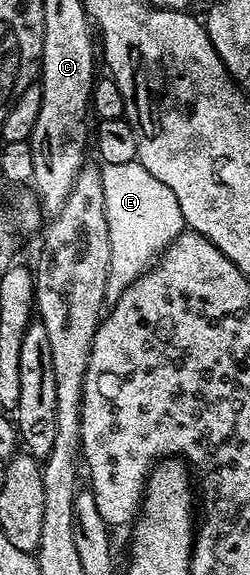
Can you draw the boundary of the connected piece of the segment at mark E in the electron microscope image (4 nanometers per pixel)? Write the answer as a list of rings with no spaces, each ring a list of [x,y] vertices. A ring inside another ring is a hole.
[[[136,160],[131,162],[119,162],[118,164],[101,164],[100,170],[103,182],[103,199],[106,207],[107,231],[110,234],[110,266],[107,274],[105,299],[112,302],[117,300],[156,261],[157,257],[165,251],[165,247],[186,231],[183,210],[179,210],[179,202],[175,194],[159,178],[154,178],[149,171],[143,170],[143,166]]]

